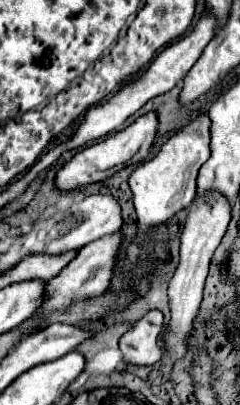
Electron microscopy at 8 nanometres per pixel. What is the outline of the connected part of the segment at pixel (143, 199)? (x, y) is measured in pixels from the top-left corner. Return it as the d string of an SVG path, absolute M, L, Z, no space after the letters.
M206 113L194 117L186 127L182 127L178 133L174 133L156 153L156 157L140 163L130 179L130 191L134 195L134 207L138 213L138 233L128 247L128 265L124 267L126 273L132 273L132 269L138 263L138 257L142 253L140 243L144 241L146 233L150 233L152 227L166 223L170 217L174 217L180 209L188 207L196 195L196 177L198 169L208 161L210 157L210 117Z

